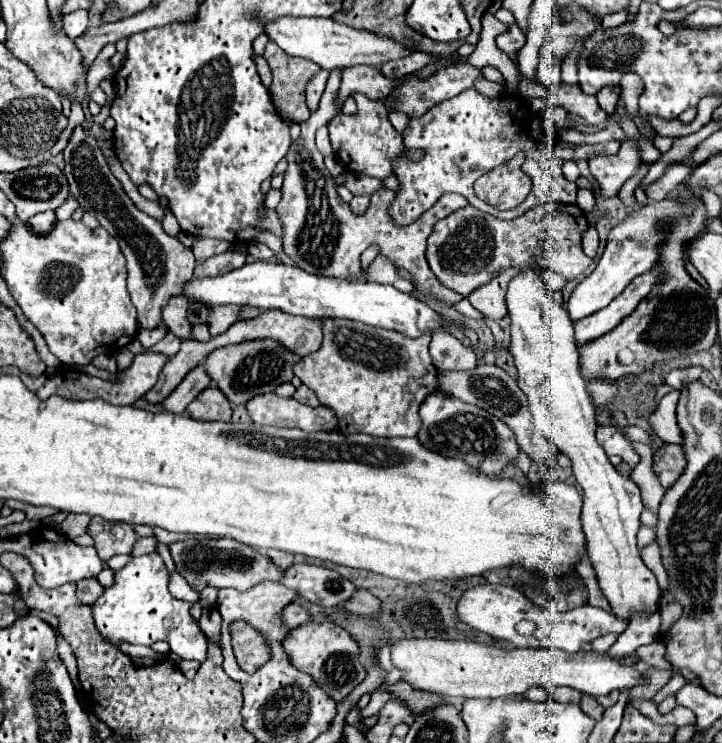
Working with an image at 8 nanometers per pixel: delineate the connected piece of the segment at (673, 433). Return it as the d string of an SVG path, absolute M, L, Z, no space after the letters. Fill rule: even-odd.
M679 391L667 393L661 399L655 413L649 417L649 423L651 423L653 431L665 443L683 443L681 441L683 435L681 435L679 425L677 425L677 399L679 399Z

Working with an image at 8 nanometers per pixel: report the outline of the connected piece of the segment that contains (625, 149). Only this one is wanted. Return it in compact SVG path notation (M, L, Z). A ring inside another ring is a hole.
M633 141L621 143L617 155L593 155L587 159L593 179L599 183L601 197L613 197L619 193L621 185L637 171L637 165L643 163L639 149Z

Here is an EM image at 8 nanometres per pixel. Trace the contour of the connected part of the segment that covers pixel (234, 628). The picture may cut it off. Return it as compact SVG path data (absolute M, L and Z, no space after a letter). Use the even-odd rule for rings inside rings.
M233 621L229 625L229 631L231 631L231 645L235 659L243 671L253 673L271 659L267 639L249 623Z

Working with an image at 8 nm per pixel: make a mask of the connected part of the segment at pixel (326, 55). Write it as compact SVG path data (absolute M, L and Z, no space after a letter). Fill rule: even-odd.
M275 17L263 23L263 33L275 41L285 53L293 57L303 57L317 63L323 69L339 69L339 67L353 67L353 65L373 65L381 67L387 61L405 57L393 41L385 41L385 37L377 37L375 33L357 31L335 19L321 19L321 17Z

